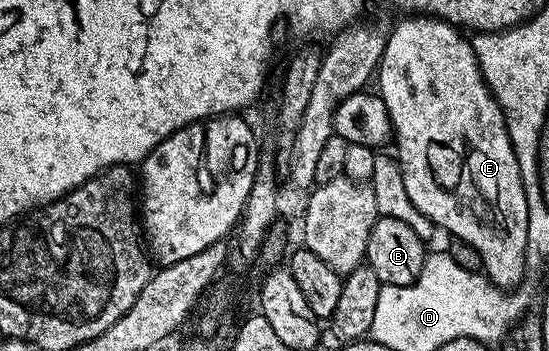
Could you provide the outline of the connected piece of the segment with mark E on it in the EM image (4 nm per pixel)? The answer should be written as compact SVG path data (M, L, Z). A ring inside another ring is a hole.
M407 17L404 23L399 23L387 36L387 44L384 47L377 68L377 81L379 87L377 93L385 101L385 109L389 109L391 118L391 129L393 132L393 147L399 150L397 162L401 169L401 181L405 183L405 193L409 195L409 201L430 223L436 228L448 231L448 236L465 241L481 253L483 262L482 270L491 282L504 289L518 288L518 283L522 281L523 274L529 271L527 266L527 234L529 233L529 205L525 197L525 189L521 181L521 169L517 165L517 157L513 153L513 145L509 141L507 126L503 120L503 110L497 105L497 101L491 96L491 90L487 88L487 83L483 80L483 75L479 72L477 59L471 48L470 38L460 28L453 27L442 19L434 17ZM422 123L439 123L435 131L430 131L427 127L422 127Z

